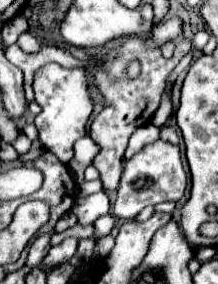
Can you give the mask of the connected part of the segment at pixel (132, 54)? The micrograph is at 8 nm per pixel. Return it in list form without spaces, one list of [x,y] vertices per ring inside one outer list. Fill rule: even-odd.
[[[129,37],[127,43],[121,49],[115,49],[115,51],[111,51],[105,57],[99,59],[101,65],[103,65],[103,71],[95,73],[93,77],[97,81],[99,91],[105,97],[105,107],[95,117],[95,121],[91,123],[91,139],[101,145],[101,153],[95,157],[93,165],[101,173],[101,183],[103,183],[105,191],[115,191],[117,189],[121,173],[123,173],[123,169],[121,169],[123,167],[123,153],[127,149],[127,141],[129,141],[131,133],[137,127],[145,125],[153,117],[153,113],[159,107],[161,95],[165,91],[167,75],[175,69],[179,59],[191,51],[191,47],[193,45],[187,39],[183,39],[183,41],[177,43],[175,55],[171,59],[165,59],[161,55],[161,49],[153,47],[145,37]],[[131,59],[139,59],[141,61],[141,75],[135,81],[129,81],[127,75],[125,75],[125,65]]]

